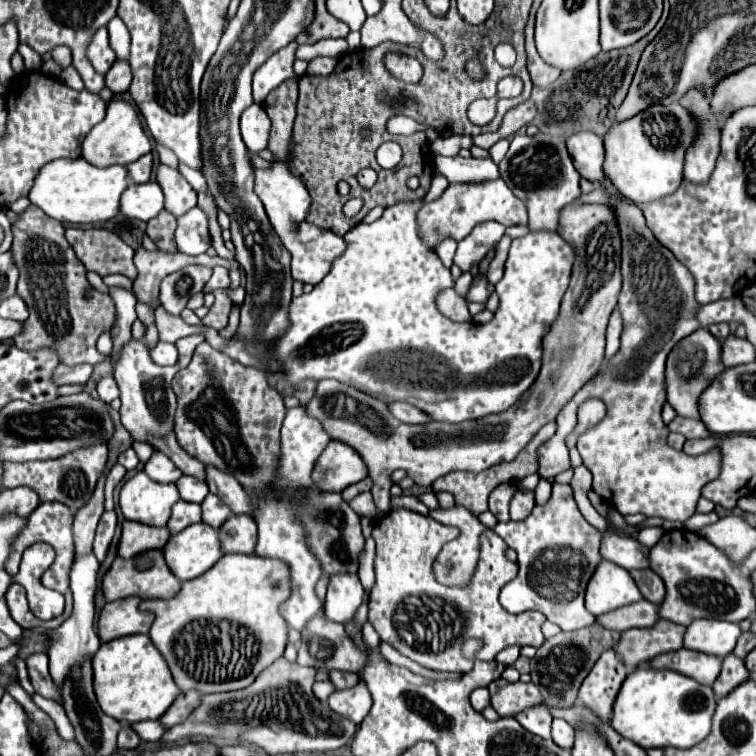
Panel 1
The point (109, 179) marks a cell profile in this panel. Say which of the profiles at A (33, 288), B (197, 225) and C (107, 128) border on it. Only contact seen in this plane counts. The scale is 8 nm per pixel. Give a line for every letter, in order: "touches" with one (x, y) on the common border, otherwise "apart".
A: touches (46, 214)
B: apart
C: touches (101, 166)

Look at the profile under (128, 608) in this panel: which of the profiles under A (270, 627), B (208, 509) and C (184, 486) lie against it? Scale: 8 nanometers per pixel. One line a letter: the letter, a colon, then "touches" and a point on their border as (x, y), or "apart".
A: touches (148, 611)
B: apart
C: apart

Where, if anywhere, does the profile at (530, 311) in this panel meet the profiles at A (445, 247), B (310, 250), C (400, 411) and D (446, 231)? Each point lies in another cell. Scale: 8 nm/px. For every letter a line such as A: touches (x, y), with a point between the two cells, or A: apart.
A: touches (441, 261)
B: touches (334, 260)
C: touches (414, 405)
D: touches (419, 233)

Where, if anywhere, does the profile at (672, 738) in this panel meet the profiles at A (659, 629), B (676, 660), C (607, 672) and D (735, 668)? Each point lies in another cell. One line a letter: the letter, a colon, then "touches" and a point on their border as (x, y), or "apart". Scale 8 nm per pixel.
A: touches (636, 668)
B: touches (679, 672)
C: touches (617, 695)
D: touches (713, 693)

